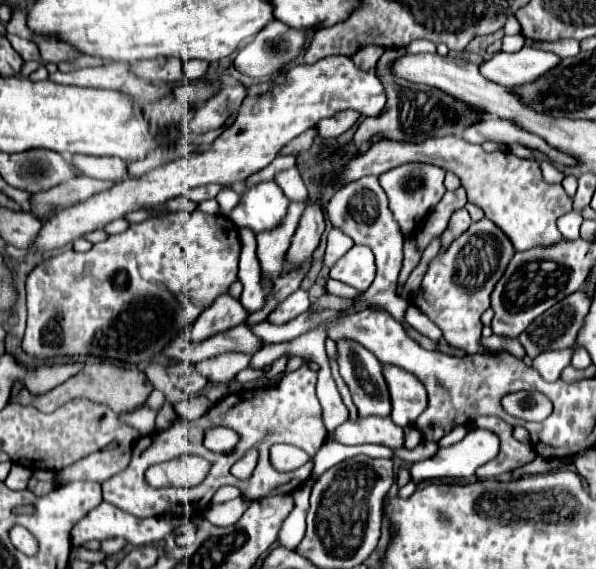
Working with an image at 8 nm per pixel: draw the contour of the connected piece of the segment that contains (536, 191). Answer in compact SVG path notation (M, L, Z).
M457 135L427 139L423 143L383 139L371 145L369 151L347 161L345 165L335 167L333 171L323 171L317 179L313 179L313 183L317 187L339 187L363 175L381 175L393 167L411 161L431 163L443 167L445 171L453 171L461 179L461 185L467 189L467 199L485 211L485 217L491 219L509 237L515 251L527 251L535 245L553 245L553 241L563 239L557 229L557 219L559 215L565 215L573 209L573 199L565 193L561 185L545 183L535 161L521 159L507 149L485 153L481 145L471 145Z

